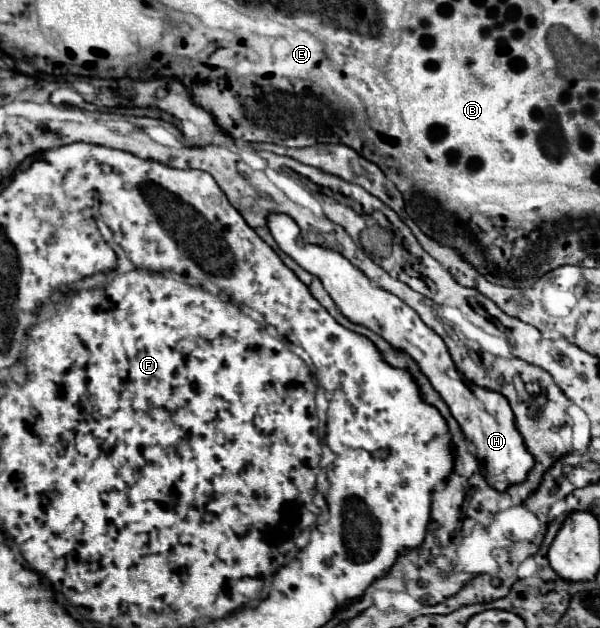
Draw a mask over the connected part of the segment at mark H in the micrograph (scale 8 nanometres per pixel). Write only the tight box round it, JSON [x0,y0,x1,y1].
[267,213,535,491]

